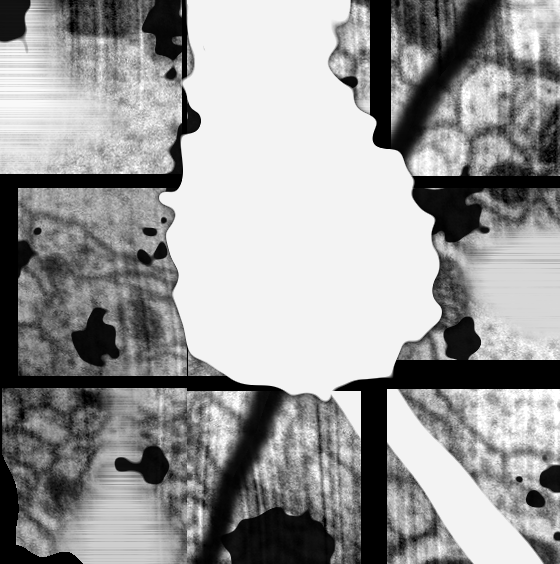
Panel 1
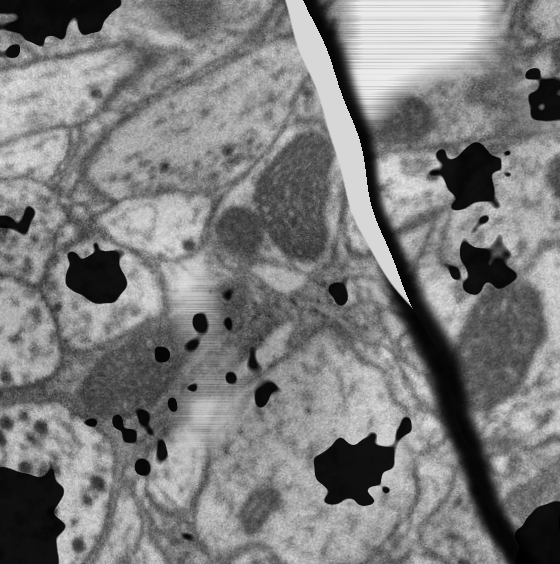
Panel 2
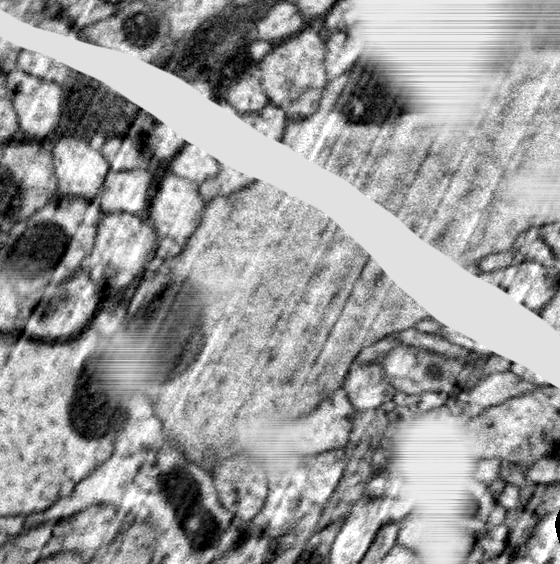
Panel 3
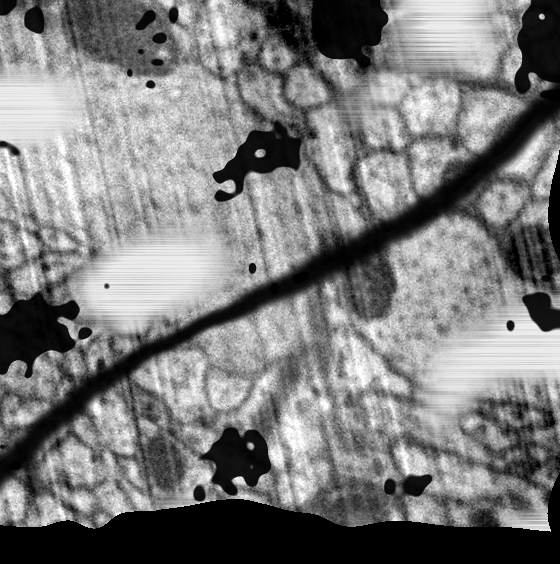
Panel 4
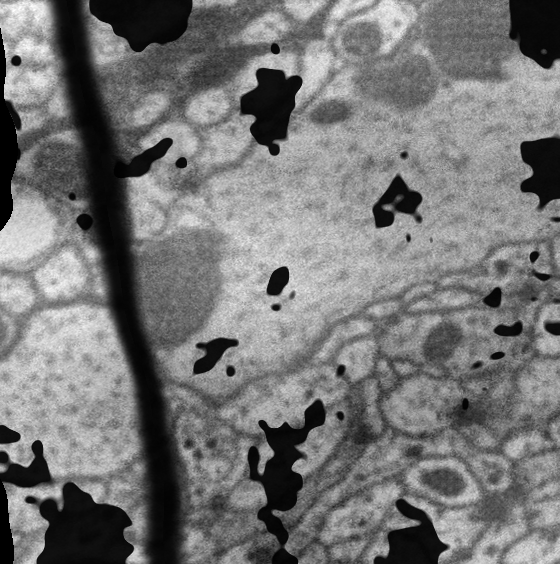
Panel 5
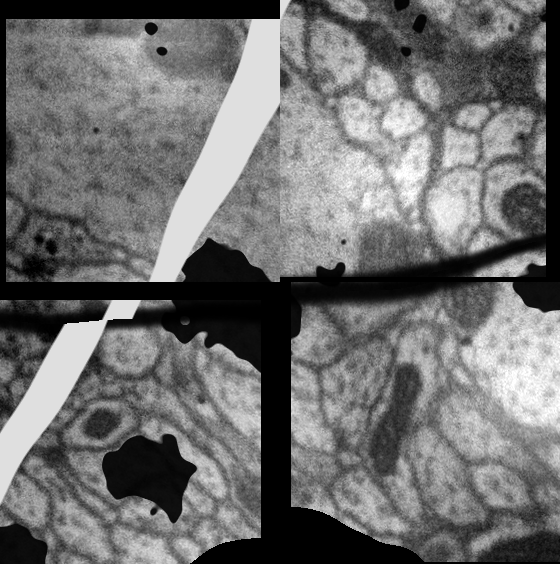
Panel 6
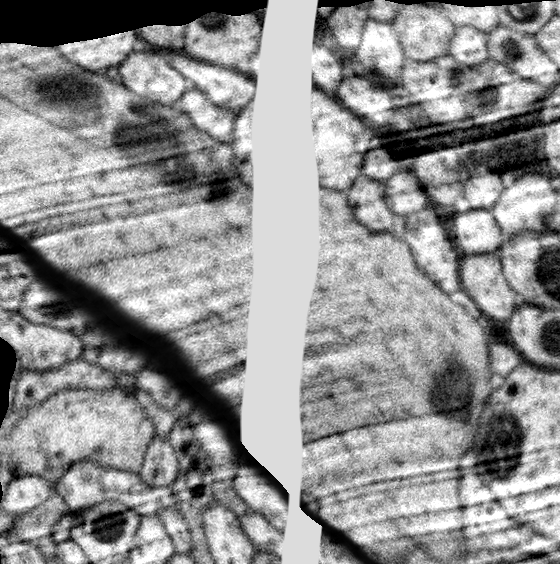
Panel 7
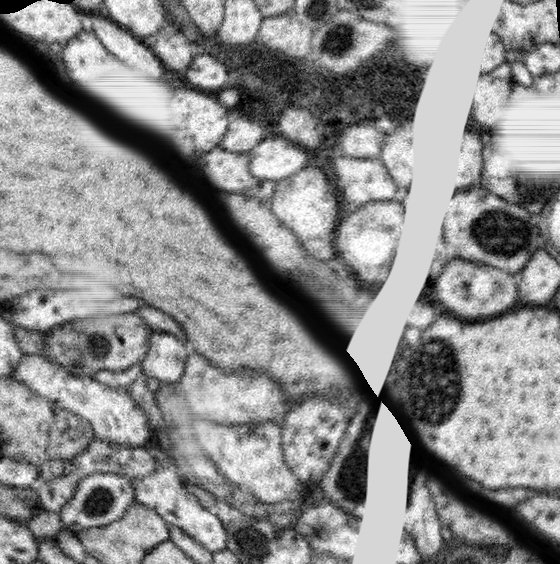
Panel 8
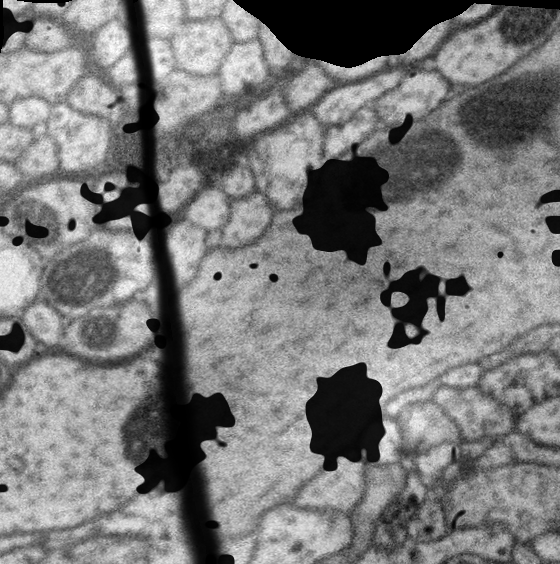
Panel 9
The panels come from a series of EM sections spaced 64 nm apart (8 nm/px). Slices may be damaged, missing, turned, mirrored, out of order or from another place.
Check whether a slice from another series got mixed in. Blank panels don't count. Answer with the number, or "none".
2

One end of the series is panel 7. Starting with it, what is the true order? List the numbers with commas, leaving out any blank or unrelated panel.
7, 9, 4, 3, 8, 6, 5, 1

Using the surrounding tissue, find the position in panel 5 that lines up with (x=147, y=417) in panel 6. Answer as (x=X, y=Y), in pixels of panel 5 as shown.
(x=402, y=475)

